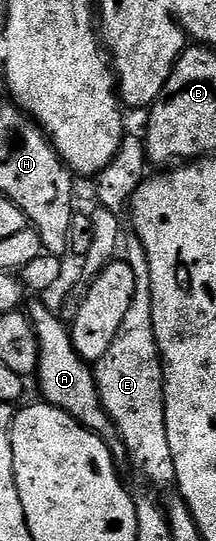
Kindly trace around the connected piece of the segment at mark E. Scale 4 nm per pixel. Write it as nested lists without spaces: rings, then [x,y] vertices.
[[[138,291],[134,295],[130,311],[126,311],[126,319],[122,319],[114,343],[110,343],[110,351],[95,362],[94,372],[100,402],[120,432],[130,465],[150,484],[171,486],[176,480],[176,468],[174,455],[170,455],[170,439],[166,439],[164,366],[154,339],[151,292]]]

